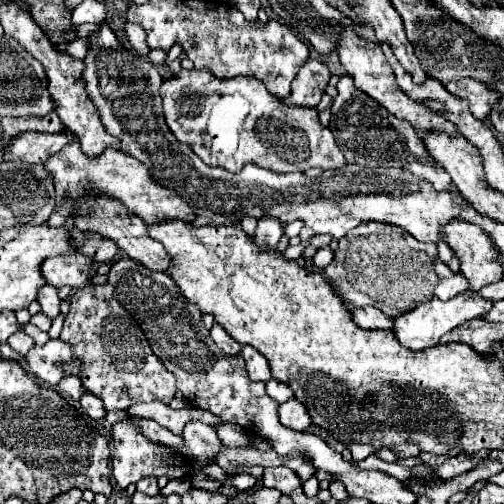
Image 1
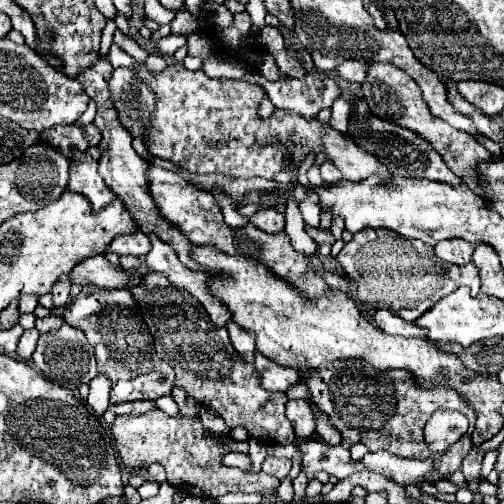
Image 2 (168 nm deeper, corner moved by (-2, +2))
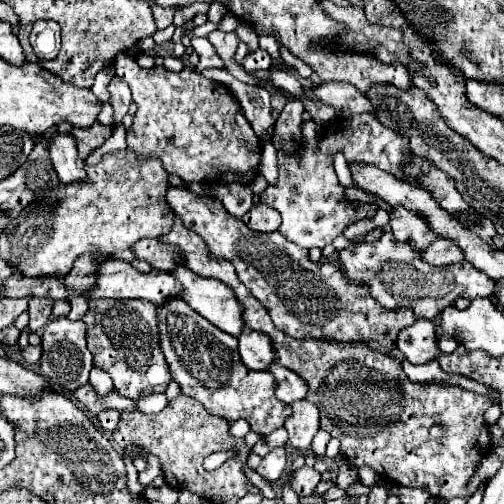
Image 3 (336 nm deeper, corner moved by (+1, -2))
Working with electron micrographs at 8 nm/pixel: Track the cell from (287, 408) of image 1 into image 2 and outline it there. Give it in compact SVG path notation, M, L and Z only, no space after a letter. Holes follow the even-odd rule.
M289 400L287 402L287 418L295 428L297 438L311 438L315 432L313 410L305 400Z

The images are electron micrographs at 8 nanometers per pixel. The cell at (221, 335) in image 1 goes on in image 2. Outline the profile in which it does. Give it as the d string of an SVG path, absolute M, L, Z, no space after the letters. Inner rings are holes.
M231 320L225 324L231 344L233 348L239 352L239 356L247 362L253 362L253 354L255 354L255 336L251 336L251 332L241 332L241 328L235 328L235 324L231 324Z

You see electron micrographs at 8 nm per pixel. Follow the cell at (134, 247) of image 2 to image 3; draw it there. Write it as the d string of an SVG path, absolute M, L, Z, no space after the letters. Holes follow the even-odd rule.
M140 240L132 246L138 260L146 260L150 266L164 272L172 272L180 264L180 252L172 244L162 244L160 240Z

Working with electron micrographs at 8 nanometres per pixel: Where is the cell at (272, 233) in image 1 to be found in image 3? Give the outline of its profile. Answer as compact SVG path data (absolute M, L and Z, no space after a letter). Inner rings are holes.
M254 204L248 214L244 214L242 222L256 232L274 232L280 226L280 214L266 204Z

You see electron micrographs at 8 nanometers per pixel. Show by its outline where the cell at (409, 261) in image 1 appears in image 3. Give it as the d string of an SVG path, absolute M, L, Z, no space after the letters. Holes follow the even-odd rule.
M384 232L376 242L352 244L350 248L340 250L340 264L350 280L372 284L372 296L376 296L376 300L386 308L412 308L418 318L428 320L434 320L434 316L460 296L474 300L490 298L494 292L492 278L484 276L484 272L476 272L476 268L466 260L444 268L424 266L424 262L418 260L416 254L408 252L406 244L396 242L390 232Z

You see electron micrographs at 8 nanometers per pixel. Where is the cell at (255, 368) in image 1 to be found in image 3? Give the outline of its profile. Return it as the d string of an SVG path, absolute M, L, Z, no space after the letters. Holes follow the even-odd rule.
M272 364L272 368L268 368L268 370L276 376L276 382L278 382L276 396L278 396L278 400L282 400L284 404L292 404L296 400L306 398L308 384L304 384L304 380L296 372L292 372L292 370L288 370L280 364Z

